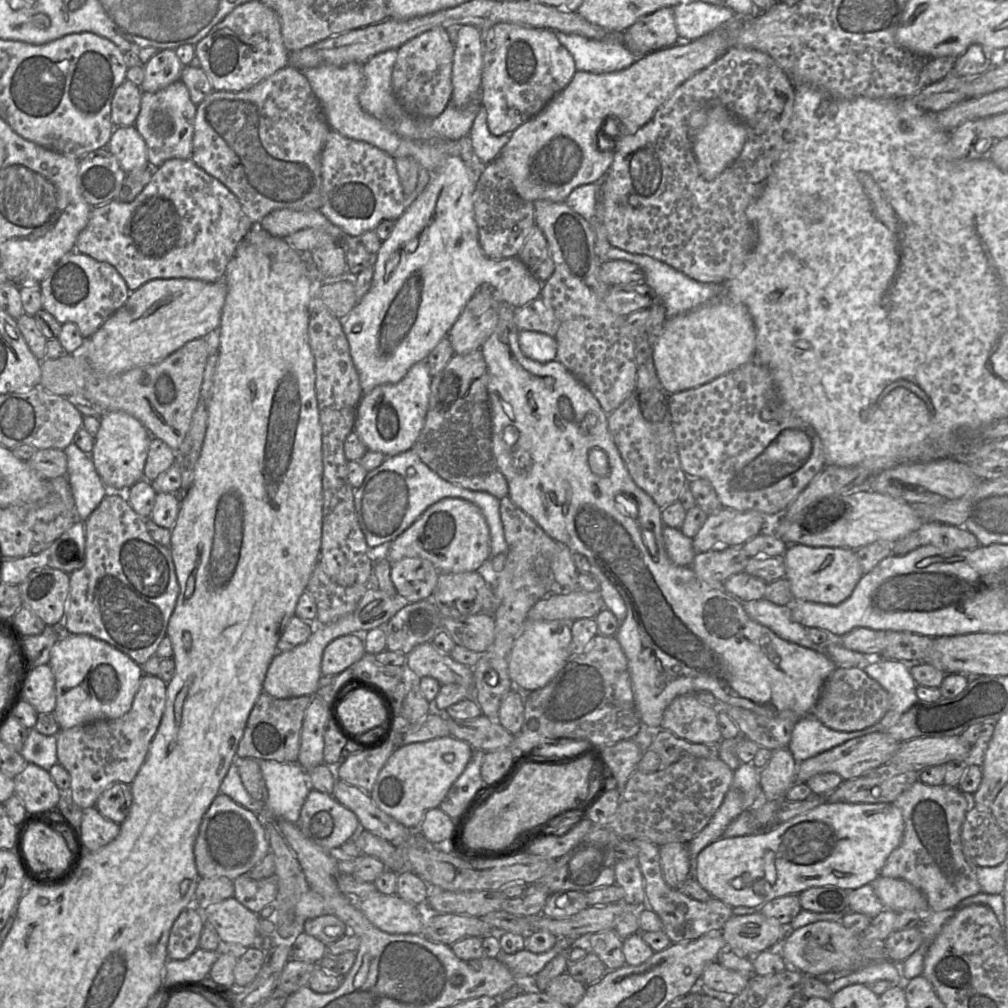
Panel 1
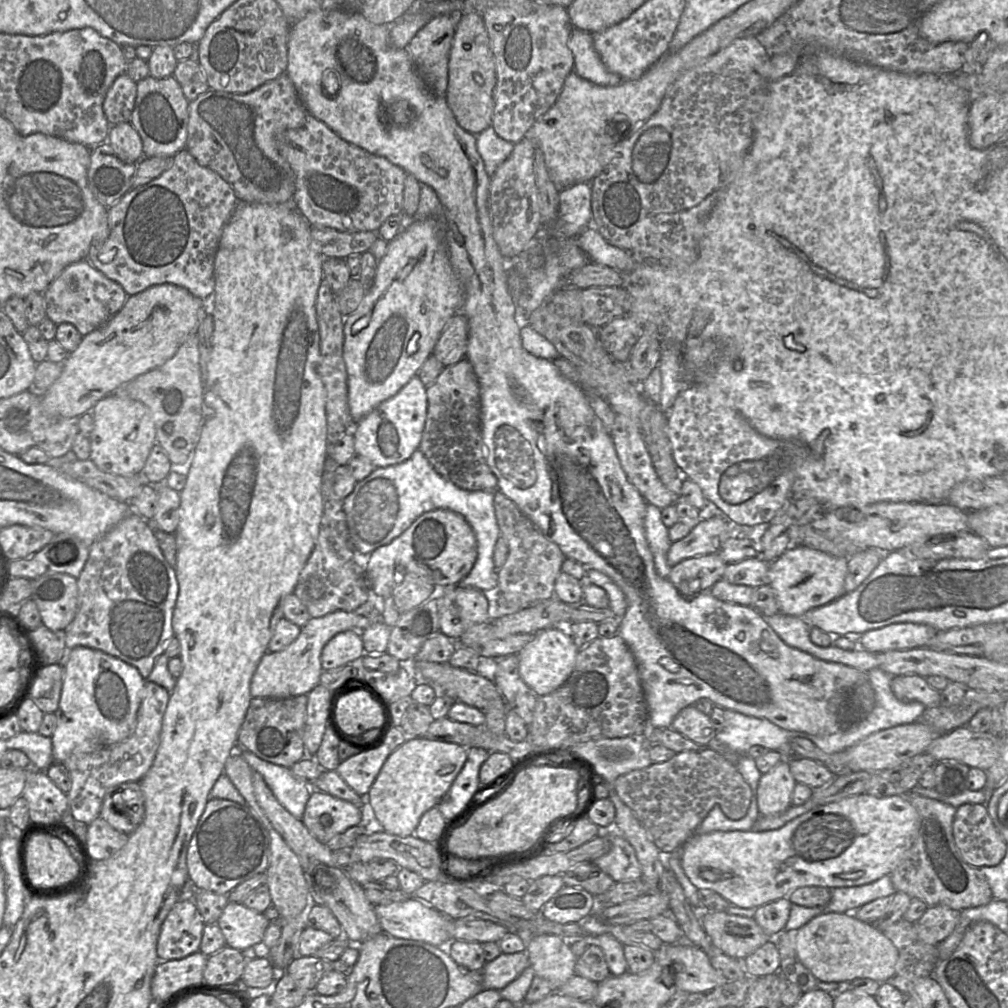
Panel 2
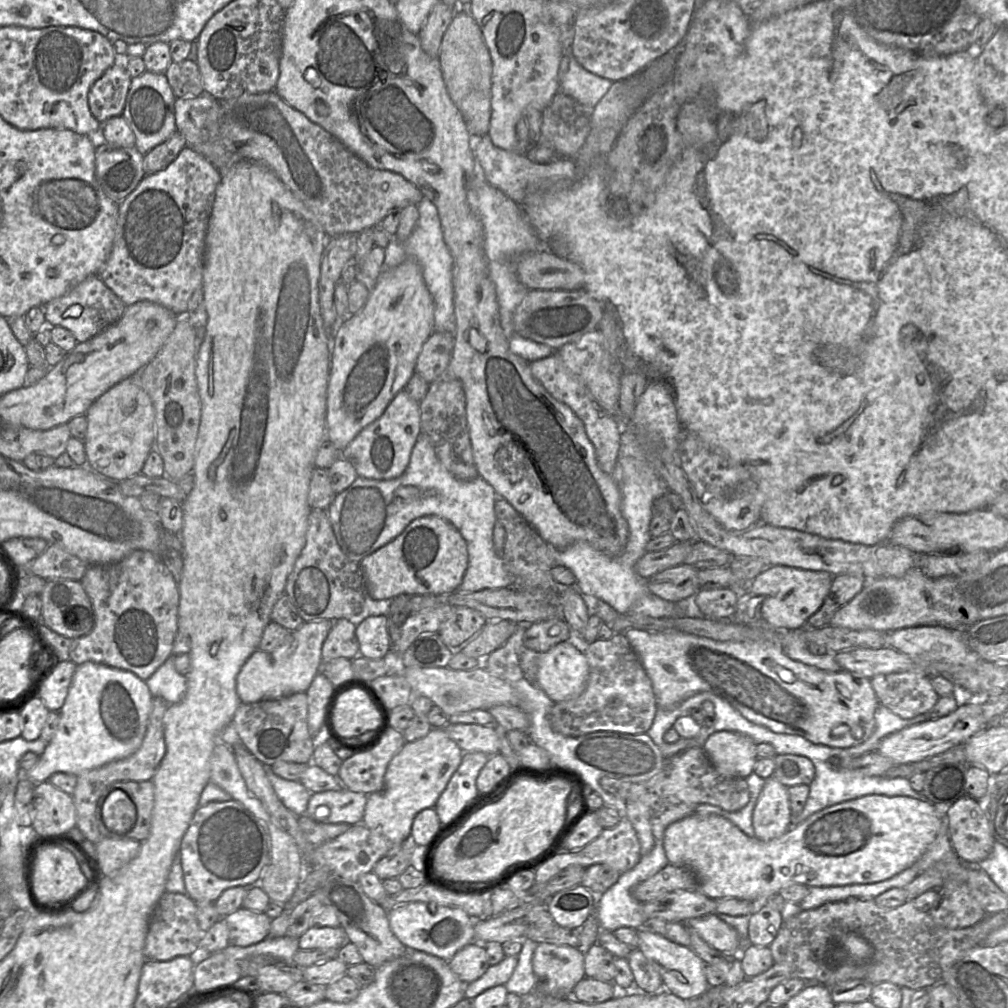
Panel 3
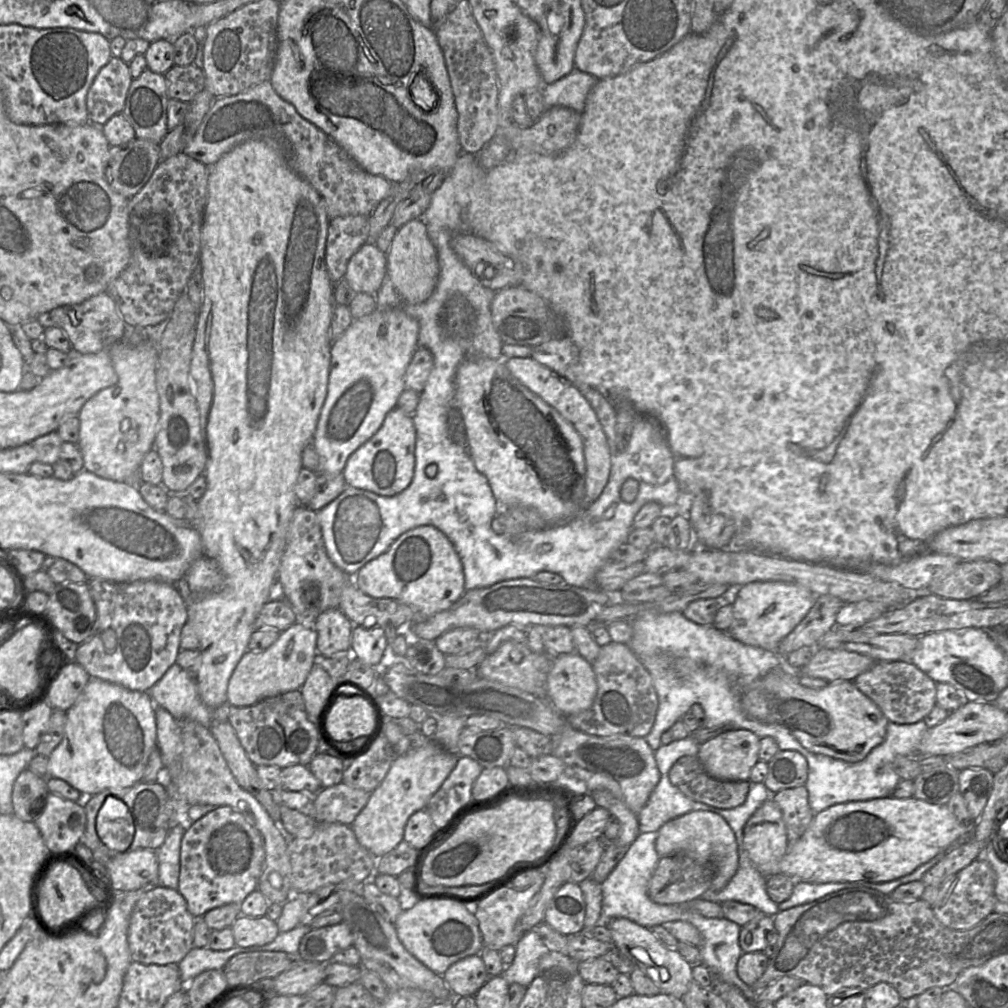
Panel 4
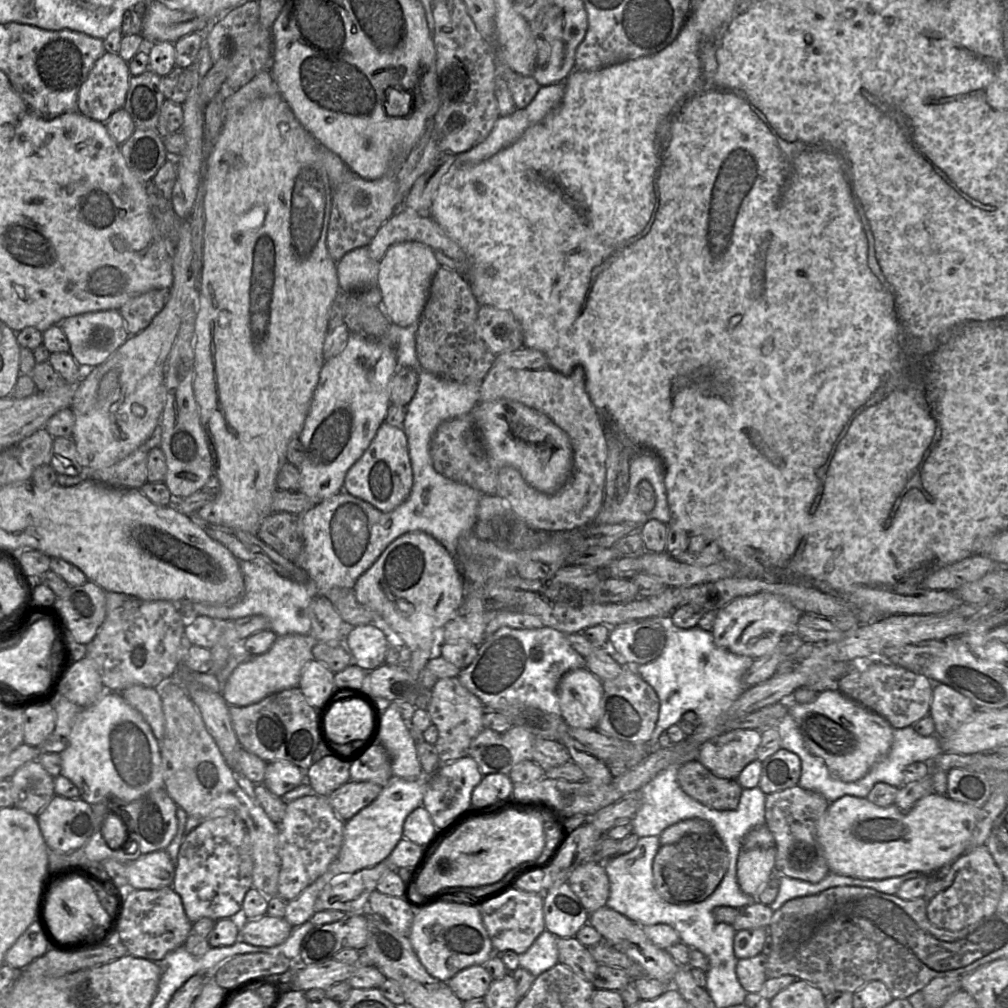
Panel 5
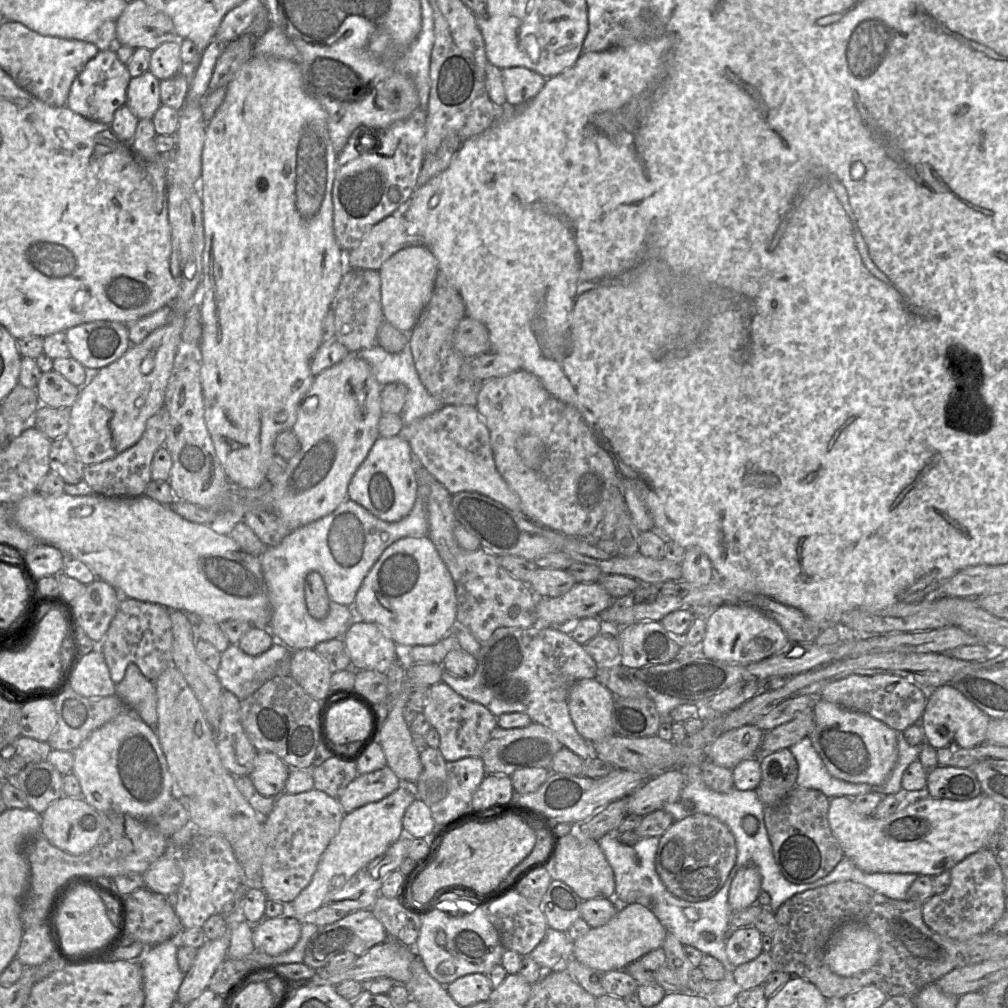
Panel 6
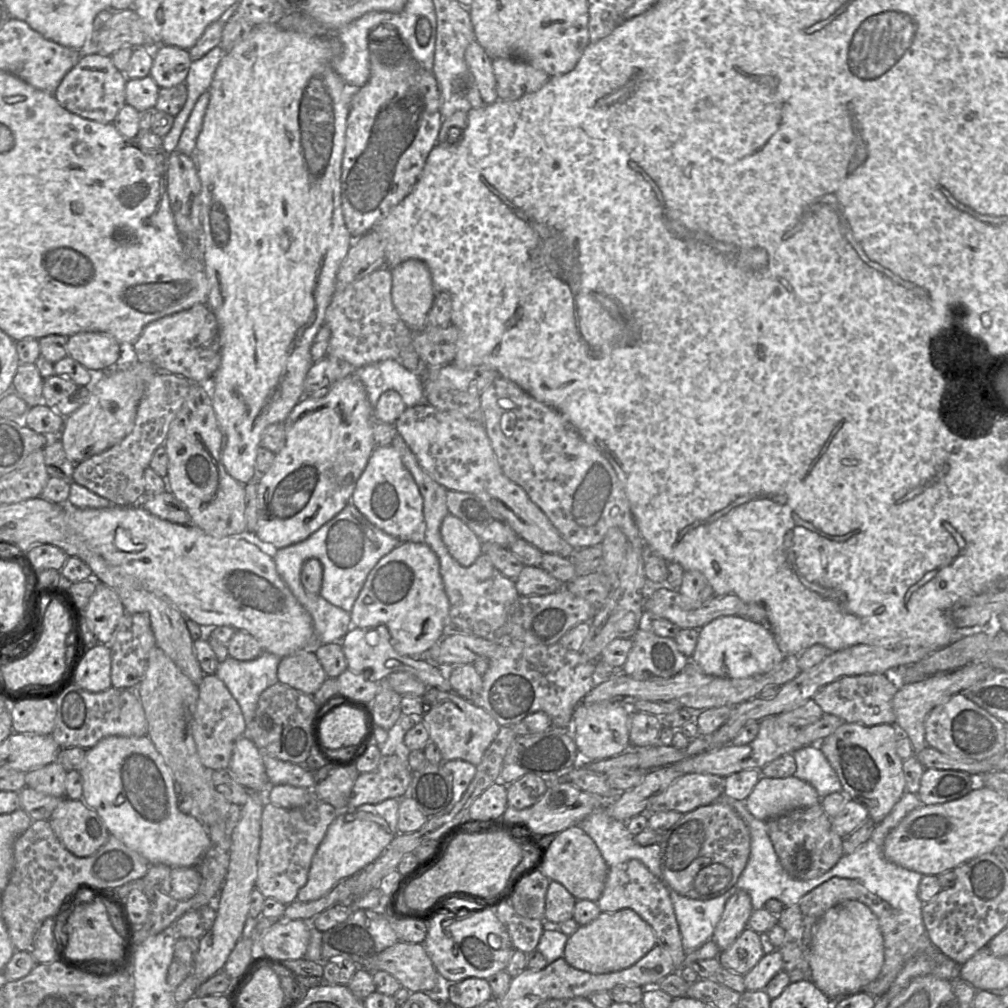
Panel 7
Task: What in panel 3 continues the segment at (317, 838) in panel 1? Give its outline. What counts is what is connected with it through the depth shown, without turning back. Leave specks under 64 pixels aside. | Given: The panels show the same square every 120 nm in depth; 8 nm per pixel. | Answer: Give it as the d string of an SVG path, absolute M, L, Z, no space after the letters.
M346 788L311 793L306 815L314 821L327 824L362 823L367 795Z

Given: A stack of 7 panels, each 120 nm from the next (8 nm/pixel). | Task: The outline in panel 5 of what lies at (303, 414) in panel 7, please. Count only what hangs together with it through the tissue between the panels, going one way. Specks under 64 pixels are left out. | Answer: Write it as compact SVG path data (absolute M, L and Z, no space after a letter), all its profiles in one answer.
M350 333L345 348L324 362L303 429L298 436L304 451L303 461L298 467L298 491L308 496L315 505L344 489L348 470L363 455L385 421L390 405L389 382L397 369L395 351L379 339L363 333Z

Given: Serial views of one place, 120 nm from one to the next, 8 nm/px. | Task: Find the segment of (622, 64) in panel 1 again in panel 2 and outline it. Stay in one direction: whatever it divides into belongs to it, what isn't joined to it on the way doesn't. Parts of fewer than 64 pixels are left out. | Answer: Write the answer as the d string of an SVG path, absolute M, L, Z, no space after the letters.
M572 28L568 42L574 58L575 73L596 85L611 87L623 82L621 76L611 72L594 48L592 34Z

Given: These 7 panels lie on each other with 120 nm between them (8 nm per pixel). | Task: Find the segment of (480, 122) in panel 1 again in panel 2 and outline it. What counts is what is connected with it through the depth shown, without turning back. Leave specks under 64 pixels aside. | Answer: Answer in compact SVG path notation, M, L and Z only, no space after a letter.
M491 126L476 136L476 146L489 177L510 156L514 147L513 143L500 138Z

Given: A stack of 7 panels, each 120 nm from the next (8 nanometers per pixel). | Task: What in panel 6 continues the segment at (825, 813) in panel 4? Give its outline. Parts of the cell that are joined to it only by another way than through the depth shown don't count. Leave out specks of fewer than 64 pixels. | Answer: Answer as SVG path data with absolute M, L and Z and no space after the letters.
M985 793L964 801L927 796L912 802L901 811L878 819L858 812L852 798L836 796L829 801L828 822L833 835L842 847L844 856L848 857L859 869L869 873L914 873L918 876L934 877L950 871L967 856L986 848L1001 822L1003 809Z

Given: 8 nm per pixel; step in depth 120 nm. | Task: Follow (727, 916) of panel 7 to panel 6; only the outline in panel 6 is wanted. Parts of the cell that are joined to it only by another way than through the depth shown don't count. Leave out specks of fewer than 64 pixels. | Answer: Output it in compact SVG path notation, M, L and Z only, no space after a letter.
M754 864L740 868L730 887L728 902L733 911L747 908L755 903L761 891L761 874Z

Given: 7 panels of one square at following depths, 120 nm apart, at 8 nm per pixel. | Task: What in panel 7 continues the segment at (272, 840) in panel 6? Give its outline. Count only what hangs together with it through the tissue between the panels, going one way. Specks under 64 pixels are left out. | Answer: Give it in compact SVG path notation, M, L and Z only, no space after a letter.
M312 797L304 806L282 808L265 800L260 828L260 849L255 887L265 898L289 905L297 900L299 890L307 883L312 858L339 811Z

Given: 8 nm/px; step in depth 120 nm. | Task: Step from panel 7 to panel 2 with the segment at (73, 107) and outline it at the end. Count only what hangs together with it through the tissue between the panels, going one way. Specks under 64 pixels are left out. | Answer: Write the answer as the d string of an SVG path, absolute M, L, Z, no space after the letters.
M127 73L115 79L103 102L104 114L111 125L130 122L136 93L137 84Z

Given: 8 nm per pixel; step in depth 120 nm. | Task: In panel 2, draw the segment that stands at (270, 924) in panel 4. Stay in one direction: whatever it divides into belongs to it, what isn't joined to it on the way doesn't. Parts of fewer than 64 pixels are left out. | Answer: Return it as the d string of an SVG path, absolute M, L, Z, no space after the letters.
M232 901L227 903L217 921L226 946L244 952L246 959L253 957L253 950L261 947L269 923L263 913Z

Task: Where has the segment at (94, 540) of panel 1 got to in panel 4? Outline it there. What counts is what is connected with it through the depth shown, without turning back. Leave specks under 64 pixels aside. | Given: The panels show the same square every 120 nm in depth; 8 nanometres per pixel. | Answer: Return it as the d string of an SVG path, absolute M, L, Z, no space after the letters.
M88 578L90 596L96 609L94 633L78 645L75 662L90 676L120 685L132 691L148 692L166 671L176 663L180 652L180 635L188 620L186 603L174 584L157 580L139 580L115 583L102 579Z

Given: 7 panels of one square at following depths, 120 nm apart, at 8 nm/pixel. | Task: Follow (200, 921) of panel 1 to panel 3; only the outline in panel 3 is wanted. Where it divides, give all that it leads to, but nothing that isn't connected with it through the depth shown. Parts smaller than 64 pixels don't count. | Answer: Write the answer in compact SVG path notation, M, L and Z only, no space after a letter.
M165 892L160 898L150 918L145 940L144 954L146 960L170 961L179 956L190 956L200 948L203 936L197 920L197 904L187 894Z

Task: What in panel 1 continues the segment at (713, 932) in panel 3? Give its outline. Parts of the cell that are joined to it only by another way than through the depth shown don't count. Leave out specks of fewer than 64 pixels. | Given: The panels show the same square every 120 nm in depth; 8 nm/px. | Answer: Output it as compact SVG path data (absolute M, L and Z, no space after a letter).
M760 912L733 915L721 929L726 949L747 958L753 958L768 949L776 949L789 931L788 926Z

